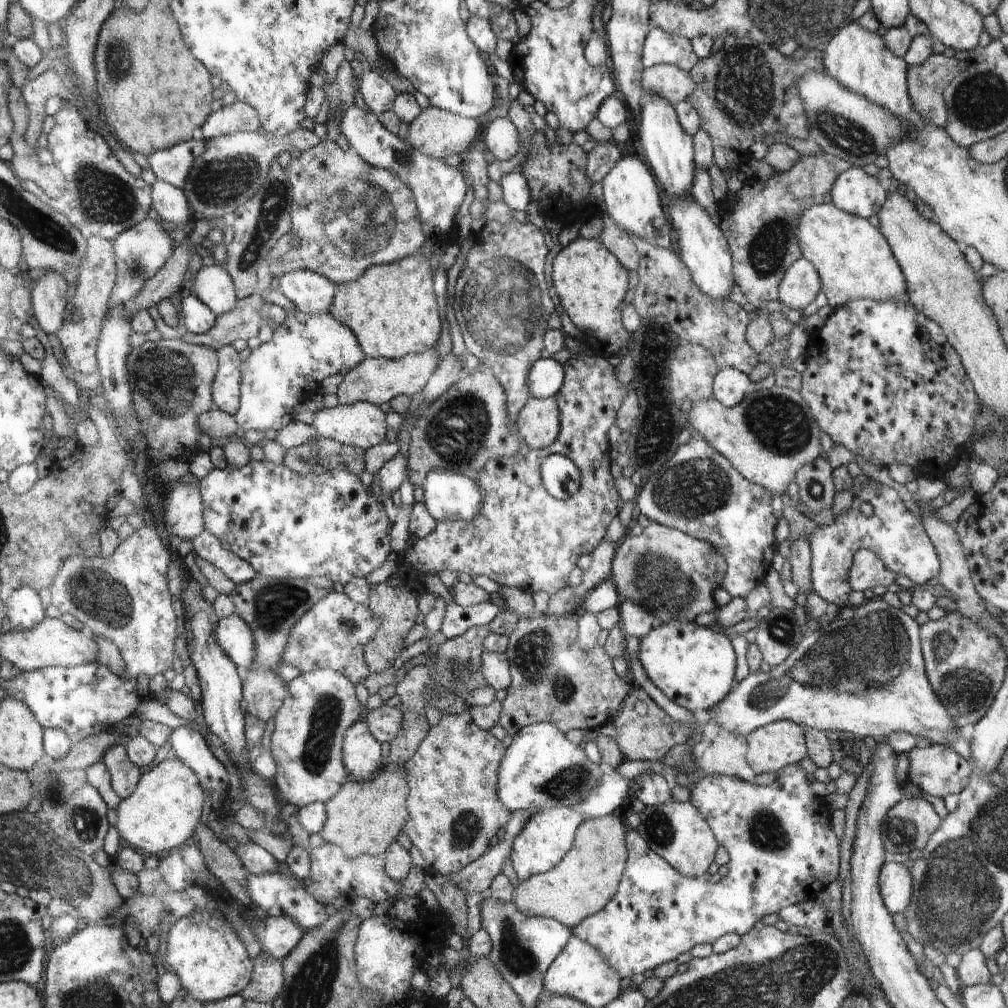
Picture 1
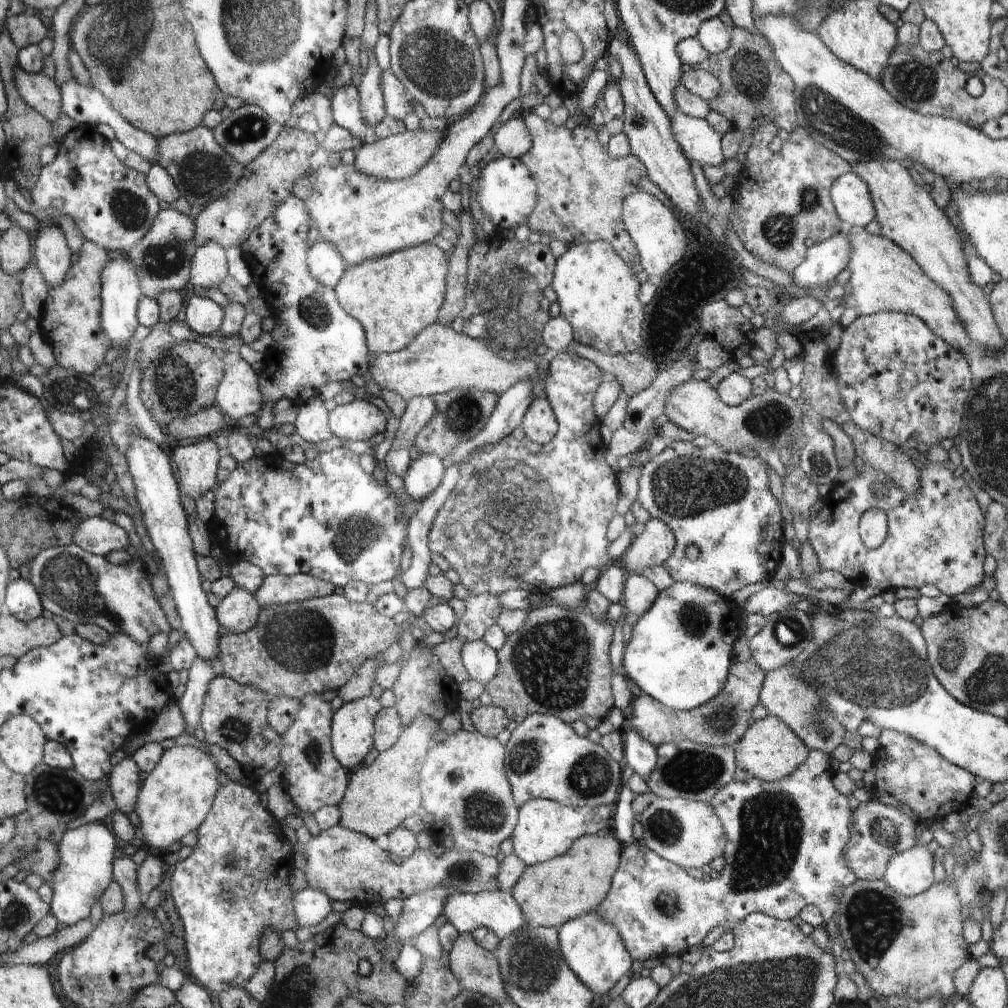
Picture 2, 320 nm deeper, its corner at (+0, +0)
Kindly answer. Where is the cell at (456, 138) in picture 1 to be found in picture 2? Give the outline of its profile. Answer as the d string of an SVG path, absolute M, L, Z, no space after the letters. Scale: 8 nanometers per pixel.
M422 128L415 131L405 130L403 133L396 133L383 139L375 138L364 142L358 150L355 150L355 161L351 167L359 173L375 179L404 180L416 175L421 168L426 166L426 163L436 154L440 140L442 140L441 133L430 132Z

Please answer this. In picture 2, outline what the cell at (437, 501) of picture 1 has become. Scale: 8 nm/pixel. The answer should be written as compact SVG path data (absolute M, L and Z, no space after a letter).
M422 453L416 460L411 461L403 476L405 491L421 502L441 486L445 467L444 460L438 456Z

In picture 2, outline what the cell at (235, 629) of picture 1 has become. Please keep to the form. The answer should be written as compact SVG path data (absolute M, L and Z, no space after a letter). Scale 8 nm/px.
M235 586L218 604L217 617L224 631L243 633L257 624L260 608L253 593Z

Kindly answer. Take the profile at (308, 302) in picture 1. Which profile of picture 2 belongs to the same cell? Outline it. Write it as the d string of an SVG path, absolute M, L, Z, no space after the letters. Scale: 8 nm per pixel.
M316 241L311 244L307 255L309 273L321 285L334 288L348 269L341 252L332 243Z

